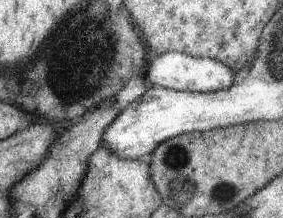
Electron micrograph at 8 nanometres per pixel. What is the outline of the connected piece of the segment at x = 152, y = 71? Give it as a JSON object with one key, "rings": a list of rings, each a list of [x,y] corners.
{"rings":[[[168,51],[151,59],[143,71],[143,85],[159,86],[186,92],[214,92],[227,89],[233,83],[234,70],[211,58],[194,58],[181,52]]]}

